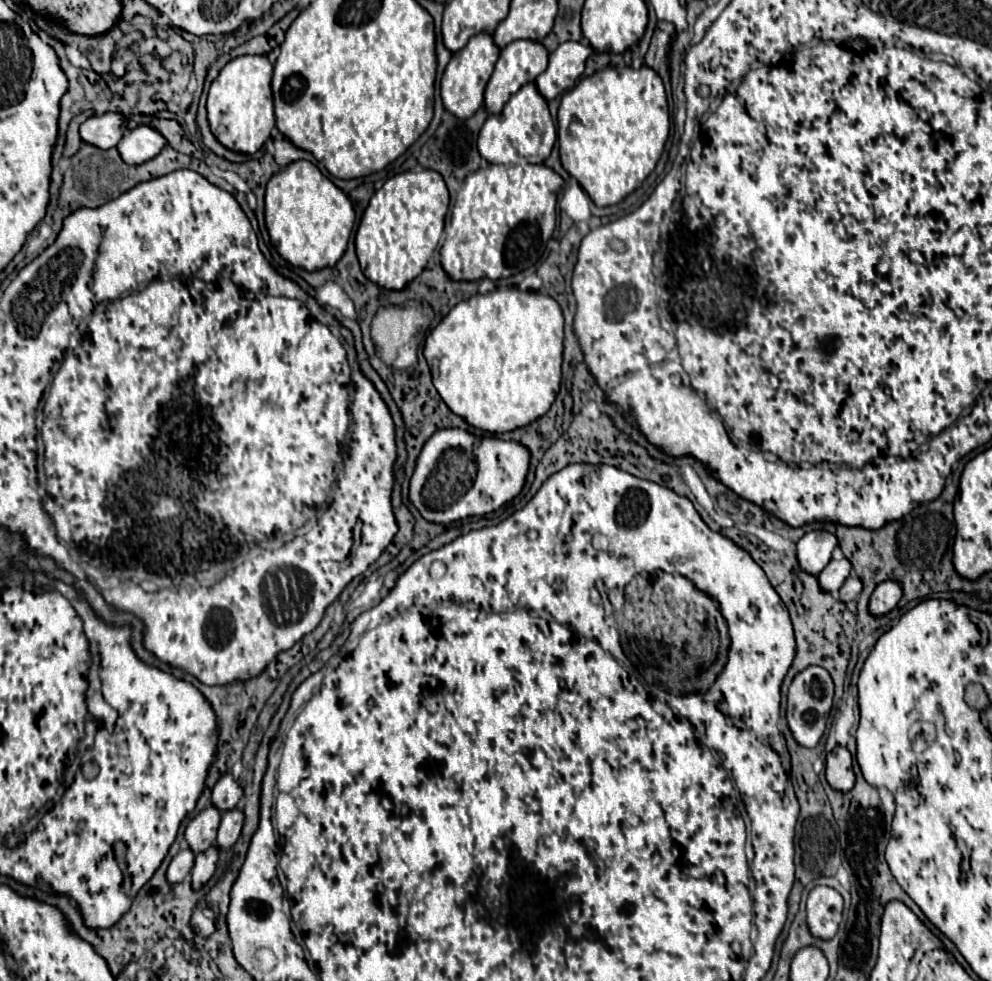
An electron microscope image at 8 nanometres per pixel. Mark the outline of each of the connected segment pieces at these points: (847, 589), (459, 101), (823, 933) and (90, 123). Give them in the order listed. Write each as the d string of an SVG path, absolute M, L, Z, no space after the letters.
M850 573L850 577L840 587L838 597L840 597L840 601L856 601L860 593L862 593L862 581L860 581L860 577L856 577L856 573Z
M490 33L474 35L464 49L460 49L452 55L452 59L442 75L442 83L440 83L440 95L442 95L446 111L450 111L452 115L456 115L460 119L468 119L476 113L476 109L484 103L484 89L494 71L498 57L500 57L500 47L496 45L496 41Z
M814 887L806 901L808 927L812 935L832 939L842 921L844 901L842 895L832 887Z
M104 113L86 119L80 125L80 137L86 143L92 143L100 149L110 149L120 143L124 133L128 131L126 119L120 113Z

